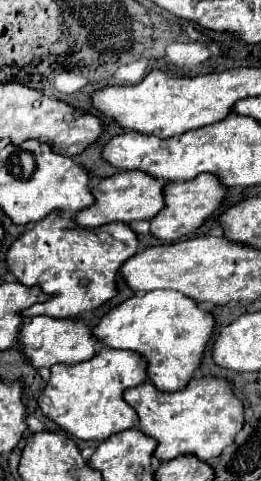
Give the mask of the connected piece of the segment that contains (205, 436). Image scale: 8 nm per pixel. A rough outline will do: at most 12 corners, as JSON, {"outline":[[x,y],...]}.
{"outline":[[196,378],[148,382],[122,398],[160,462],[208,462],[244,426],[232,384]]}

